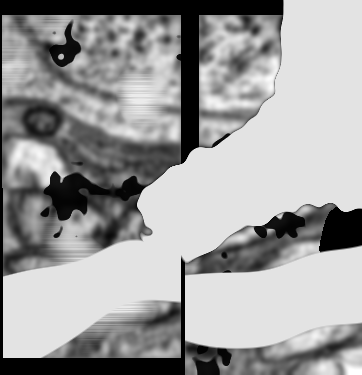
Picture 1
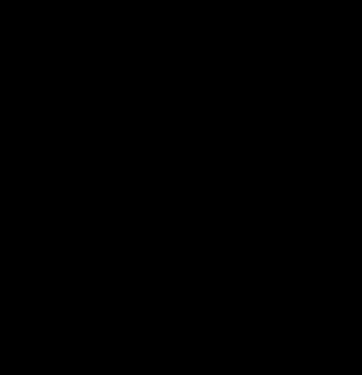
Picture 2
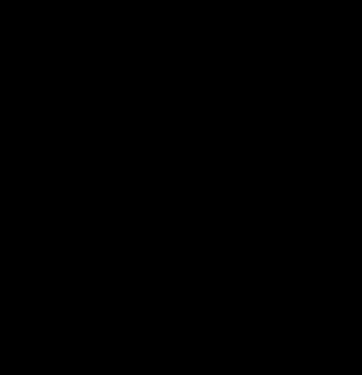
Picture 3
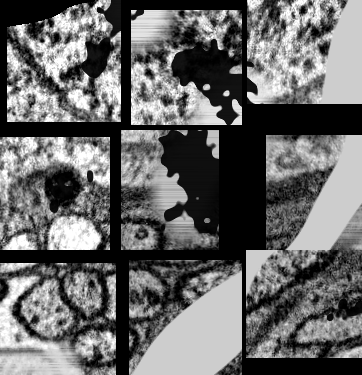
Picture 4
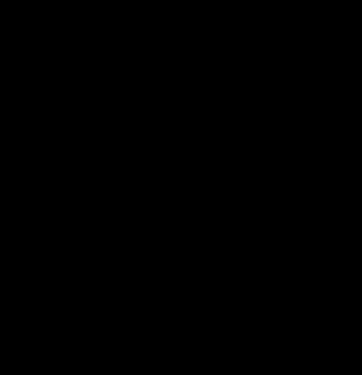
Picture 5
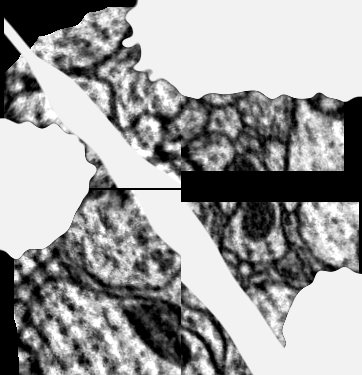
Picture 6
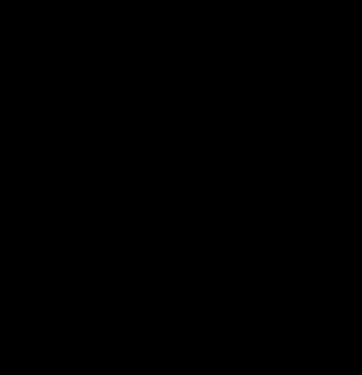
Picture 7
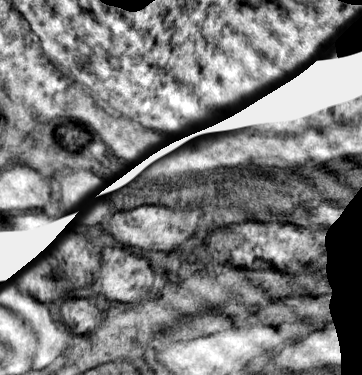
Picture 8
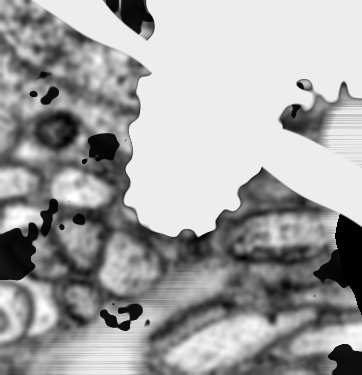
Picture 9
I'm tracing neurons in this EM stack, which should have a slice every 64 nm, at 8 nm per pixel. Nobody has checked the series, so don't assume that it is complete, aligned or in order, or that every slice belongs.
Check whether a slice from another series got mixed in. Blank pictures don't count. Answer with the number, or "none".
6

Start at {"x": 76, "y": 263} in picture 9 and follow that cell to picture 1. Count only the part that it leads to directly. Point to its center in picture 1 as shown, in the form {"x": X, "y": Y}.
{"x": 32, "y": 222}

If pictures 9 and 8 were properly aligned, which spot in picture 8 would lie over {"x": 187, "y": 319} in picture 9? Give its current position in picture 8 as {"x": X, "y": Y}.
{"x": 194, "y": 324}

